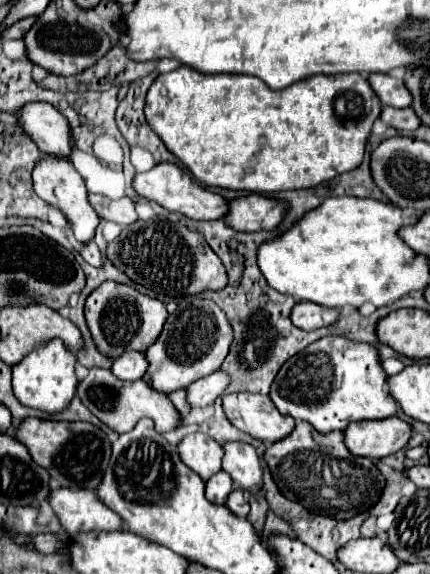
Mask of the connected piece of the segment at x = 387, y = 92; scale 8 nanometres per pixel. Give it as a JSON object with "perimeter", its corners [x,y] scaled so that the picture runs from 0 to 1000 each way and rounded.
{"perimeter":[[[856,129],[856,143],[893,185],[944,188],[958,178],[940,139],[916,129]]]}

